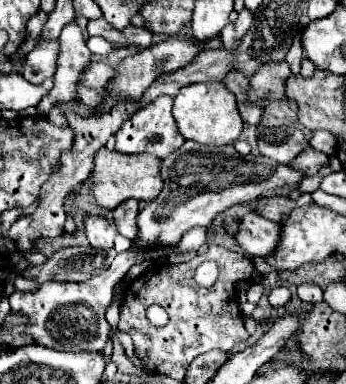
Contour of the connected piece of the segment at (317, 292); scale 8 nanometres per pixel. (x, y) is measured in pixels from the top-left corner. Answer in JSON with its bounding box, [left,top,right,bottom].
[296,282,324,302]

